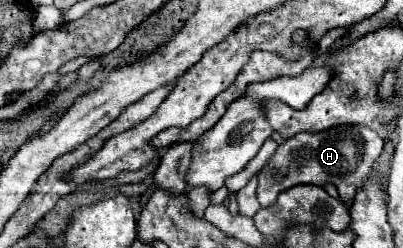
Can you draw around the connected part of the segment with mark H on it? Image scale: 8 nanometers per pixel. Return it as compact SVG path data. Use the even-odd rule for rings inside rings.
M338 126L318 134L308 134L308 132L298 134L290 140L284 140L276 148L274 156L260 170L256 198L260 206L270 206L276 202L280 192L292 186L298 184L322 186L324 182L332 182L338 188L342 202L350 206L354 202L358 188L362 188L366 176L370 174L374 160L380 156L382 148L384 140L378 138L378 134L374 134L370 128L362 126Z

